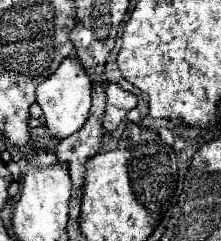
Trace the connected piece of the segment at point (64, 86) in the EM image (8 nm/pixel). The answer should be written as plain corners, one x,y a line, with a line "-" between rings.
65,57
59,69
37,87
37,93
35,93
37,103
43,109
45,125
51,137
65,139
87,121
89,109
91,109
91,89
93,89
93,83
91,83
89,71
75,57

